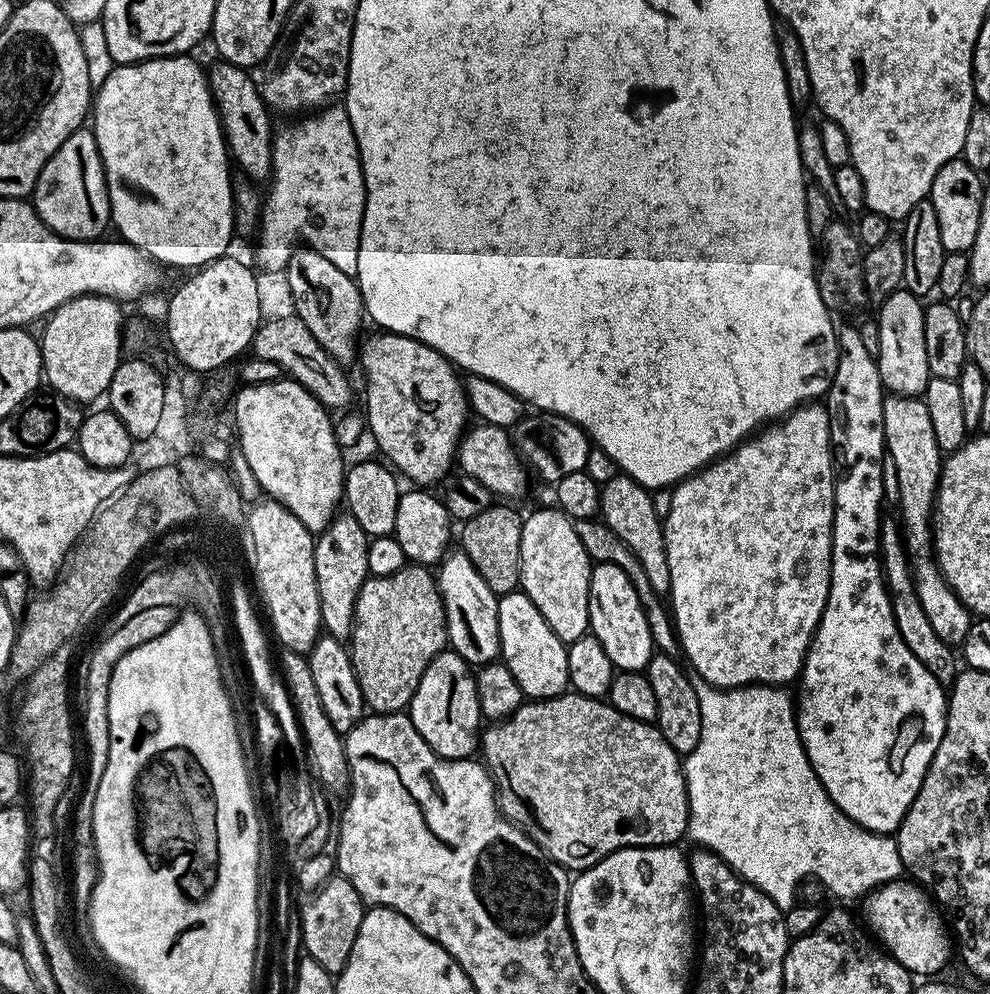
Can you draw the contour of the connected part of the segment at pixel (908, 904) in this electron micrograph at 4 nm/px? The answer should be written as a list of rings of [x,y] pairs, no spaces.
[[[901,878],[886,882],[881,888],[876,888],[863,897],[863,904],[863,923],[871,929],[874,936],[876,931],[875,939],[913,977],[935,977],[932,975],[942,971],[947,966],[948,959],[954,956],[954,940],[941,909],[935,899],[915,880]]]

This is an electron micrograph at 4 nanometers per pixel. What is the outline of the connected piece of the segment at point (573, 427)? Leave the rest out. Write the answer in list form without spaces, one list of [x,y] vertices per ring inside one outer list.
[[[537,411],[532,415],[536,416],[525,415],[510,432],[516,453],[530,469],[531,475],[555,482],[566,478],[566,474],[583,472],[588,455],[594,447],[583,430],[572,420],[556,416],[552,412]]]

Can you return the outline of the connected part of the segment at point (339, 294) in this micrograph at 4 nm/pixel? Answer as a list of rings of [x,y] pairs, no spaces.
[[[307,246],[297,247],[293,251],[286,269],[287,276],[288,292],[292,295],[291,311],[306,322],[306,330],[318,338],[318,346],[322,346],[322,350],[332,356],[337,364],[347,366],[351,360],[353,363],[358,356],[360,327],[366,324],[360,285],[353,277],[342,274],[334,262],[322,258],[322,254]]]

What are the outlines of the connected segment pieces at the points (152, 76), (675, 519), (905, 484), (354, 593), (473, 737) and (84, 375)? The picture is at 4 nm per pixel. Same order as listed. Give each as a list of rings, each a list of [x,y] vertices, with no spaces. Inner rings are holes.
[[[188,54],[179,56],[162,56],[154,60],[141,60],[135,64],[122,64],[113,67],[112,72],[102,82],[102,86],[95,89],[94,103],[90,108],[90,131],[98,142],[98,154],[104,163],[104,180],[108,183],[108,207],[110,220],[121,232],[127,243],[132,244],[145,256],[151,256],[157,264],[172,268],[188,268],[195,270],[217,260],[219,256],[229,251],[228,243],[234,240],[232,226],[232,172],[230,171],[230,157],[228,145],[224,142],[224,126],[220,123],[220,114],[216,104],[212,101],[212,92],[208,89],[208,77],[205,69],[199,68]]]
[[[820,402],[801,404],[787,416],[769,423],[763,430],[736,445],[731,452],[707,464],[699,472],[681,480],[671,489],[673,501],[670,512],[662,520],[666,562],[670,562],[670,615],[674,621],[683,655],[688,655],[691,671],[699,674],[708,684],[717,689],[745,688],[748,685],[788,686],[795,681],[804,667],[804,655],[816,628],[820,625],[822,610],[830,590],[832,573],[832,523],[834,522],[834,453],[832,431],[827,407]]]
[[[889,395],[884,417],[884,443],[886,456],[892,460],[896,471],[896,492],[900,495],[899,523],[902,525],[903,544],[910,557],[911,574],[915,581],[918,601],[926,612],[938,638],[949,646],[959,646],[966,638],[970,613],[944,581],[934,559],[932,543],[932,509],[936,503],[936,488],[940,484],[942,453],[934,442],[934,426],[930,422],[930,410],[923,399],[915,396]]]
[[[337,514],[328,527],[315,537],[314,574],[318,582],[318,602],[320,603],[320,623],[323,631],[341,642],[352,635],[354,610],[358,602],[358,590],[368,580],[366,550],[370,537],[358,526],[353,516]]]
[[[445,650],[426,666],[426,674],[414,690],[410,715],[418,734],[443,758],[443,760],[467,760],[478,748],[478,729],[482,724],[476,678],[470,665],[451,650]]]
[[[79,296],[66,302],[47,317],[48,325],[45,334],[38,340],[40,356],[44,360],[43,379],[52,392],[64,396],[65,399],[85,406],[107,393],[110,382],[114,378],[114,370],[118,370],[122,359],[120,347],[120,330],[126,319],[120,313],[121,305],[108,296]]]

